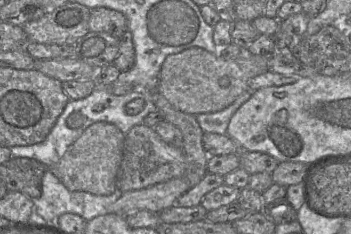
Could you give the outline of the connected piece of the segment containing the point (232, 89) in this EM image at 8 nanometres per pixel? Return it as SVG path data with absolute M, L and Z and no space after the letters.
M189 48L169 55L161 66L157 90L177 110L197 115L218 112L250 90L250 80L268 71L269 55L244 51L237 59L224 59L202 48Z

